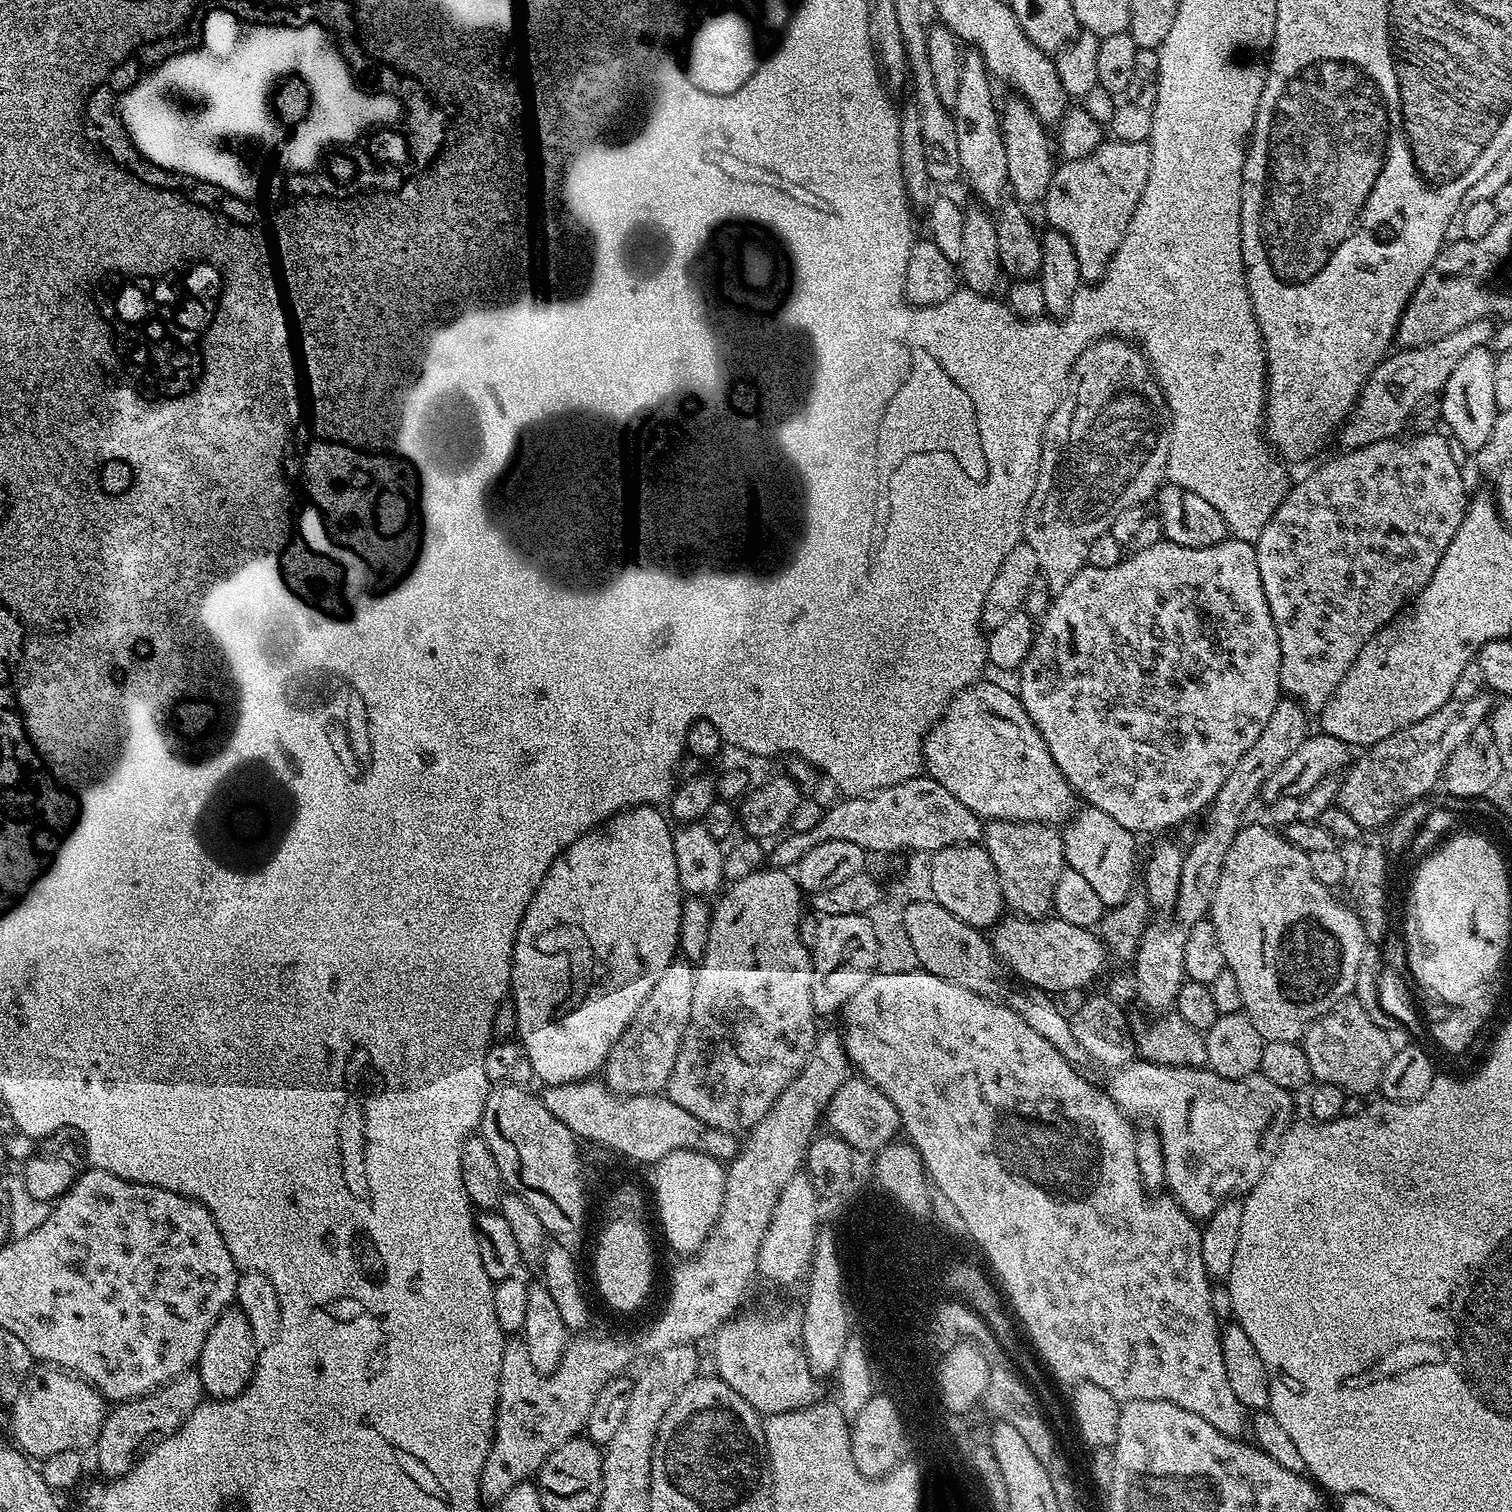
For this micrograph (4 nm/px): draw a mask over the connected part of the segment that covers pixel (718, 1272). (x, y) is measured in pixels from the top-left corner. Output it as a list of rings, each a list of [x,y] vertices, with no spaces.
[[[821,1031],[804,1068],[790,1086],[786,1086],[774,1106],[770,1106],[762,1122],[748,1129],[736,1156],[727,1165],[720,1217],[732,1220],[732,1228],[736,1228],[740,1236],[736,1236],[736,1240],[732,1240],[732,1236],[724,1236],[724,1240],[720,1240],[720,1236],[716,1236],[716,1240],[705,1240],[700,1248],[704,1252],[704,1264],[692,1264],[692,1268],[688,1268],[688,1272],[692,1272],[692,1284],[684,1280],[676,1296],[666,1296],[664,1313],[648,1332],[650,1343],[668,1348],[671,1344],[697,1342],[703,1336],[711,1337],[717,1328],[737,1315],[744,1291],[752,1275],[757,1275],[756,1263],[762,1238],[770,1226],[774,1206],[778,1206],[782,1186],[801,1171],[808,1147],[817,1135],[816,1127],[822,1124],[822,1117],[827,1113],[834,1094],[849,1079],[850,1061],[841,1033]]]

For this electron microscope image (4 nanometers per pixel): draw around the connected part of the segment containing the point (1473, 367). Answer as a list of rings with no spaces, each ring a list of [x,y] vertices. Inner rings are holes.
[[[1485,346],[1470,350],[1470,354],[1462,357],[1462,362],[1454,366],[1454,374],[1446,378],[1439,393],[1440,412],[1444,415],[1447,435],[1457,445],[1475,454],[1482,446],[1486,446],[1486,438],[1490,438],[1490,430],[1494,427],[1494,418],[1498,411],[1494,402],[1494,362],[1496,357],[1491,347]]]

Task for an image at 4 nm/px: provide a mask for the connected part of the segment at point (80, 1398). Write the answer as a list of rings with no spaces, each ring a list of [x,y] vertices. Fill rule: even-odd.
[[[48,1370],[46,1374],[29,1373],[24,1380],[22,1390],[10,1405],[12,1418],[10,1428],[14,1438],[13,1443],[31,1459],[41,1460],[63,1450],[89,1451],[95,1447],[101,1434],[102,1422],[108,1413],[108,1406],[103,1396],[87,1381],[77,1376],[71,1376],[62,1370]]]

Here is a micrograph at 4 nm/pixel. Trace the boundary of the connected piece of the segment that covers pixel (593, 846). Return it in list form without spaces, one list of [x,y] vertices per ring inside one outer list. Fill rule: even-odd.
[[[637,806],[625,808],[616,813],[603,824],[597,824],[585,836],[579,836],[565,852],[556,857],[556,861],[546,870],[542,882],[537,886],[532,901],[524,912],[520,929],[516,935],[516,945],[512,951],[512,986],[511,999],[516,1002],[518,1010],[518,1043],[523,1055],[532,1059],[532,1072],[541,1080],[541,1085],[569,1084],[579,1080],[595,1077],[601,1071],[622,1030],[630,1026],[634,1014],[638,1014],[638,1006],[646,1002],[646,994],[654,990],[654,982],[658,982],[662,970],[677,959],[679,942],[679,916],[682,903],[682,889],[678,874],[678,861],[674,858],[674,842],[672,841],[673,825],[669,817],[659,812],[656,806]]]

